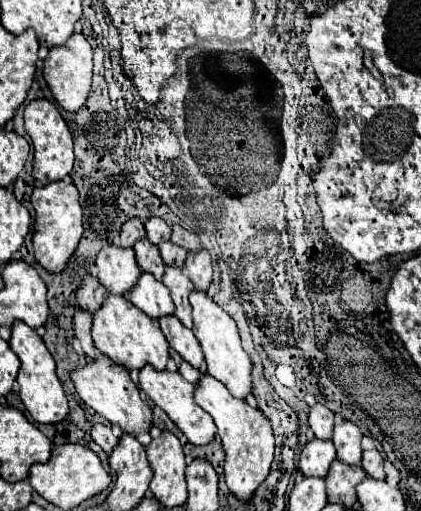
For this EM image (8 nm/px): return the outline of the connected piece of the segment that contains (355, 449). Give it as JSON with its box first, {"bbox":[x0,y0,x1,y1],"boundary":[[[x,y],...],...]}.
{"bbox":[333,419,361,465],"boundary":[[[341,419],[335,429],[333,429],[333,443],[337,447],[337,459],[349,463],[349,465],[359,465],[361,461],[361,429],[347,421],[347,419]]]}

